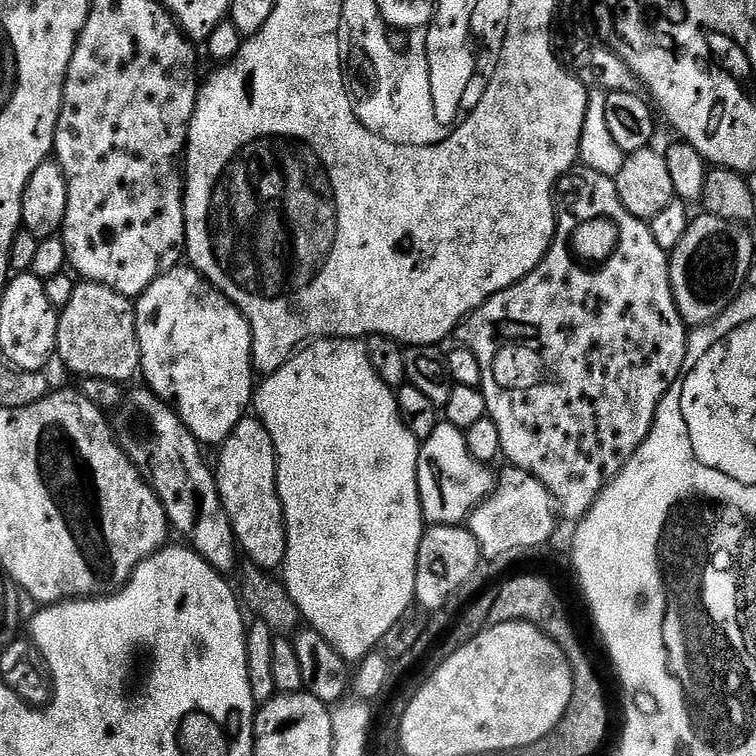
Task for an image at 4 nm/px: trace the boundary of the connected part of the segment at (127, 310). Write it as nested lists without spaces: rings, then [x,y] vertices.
[[[91,282],[77,283],[73,297],[68,305],[59,313],[60,325],[56,335],[56,352],[58,360],[80,378],[89,380],[114,380],[123,382],[141,371],[140,343],[136,333],[136,310],[133,301],[127,296],[118,294],[113,288]]]

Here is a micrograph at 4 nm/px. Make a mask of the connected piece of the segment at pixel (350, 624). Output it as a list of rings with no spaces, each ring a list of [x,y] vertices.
[[[321,338],[309,343],[303,350],[297,351],[296,355],[287,360],[274,375],[259,381],[254,392],[254,412],[266,426],[276,451],[278,494],[284,507],[284,525],[288,535],[282,583],[288,589],[290,598],[294,598],[307,627],[322,638],[326,638],[326,642],[330,642],[330,646],[334,646],[334,650],[338,650],[338,654],[345,660],[360,662],[365,657],[371,657],[383,645],[388,631],[399,620],[409,615],[408,607],[413,607],[416,599],[418,550],[422,546],[422,538],[426,531],[418,490],[418,458],[421,441],[416,440],[414,434],[410,434],[410,430],[404,425],[394,389],[386,386],[382,378],[378,378],[378,370],[374,370],[370,362],[367,343],[356,338]]]

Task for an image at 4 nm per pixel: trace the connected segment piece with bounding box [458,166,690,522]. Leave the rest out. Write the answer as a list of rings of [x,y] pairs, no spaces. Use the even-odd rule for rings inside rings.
[[[580,166],[560,179],[558,196],[561,201],[565,200],[565,204],[562,204],[556,218],[556,236],[552,240],[552,247],[548,249],[548,253],[544,255],[544,259],[540,261],[534,273],[535,279],[540,279],[541,290],[545,292],[544,301],[541,304],[528,304],[532,300],[531,283],[533,281],[525,278],[519,284],[512,284],[506,290],[492,296],[481,308],[476,309],[467,321],[460,325],[458,336],[464,339],[461,341],[470,351],[476,353],[478,366],[482,366],[480,388],[486,398],[487,419],[492,420],[494,426],[498,426],[498,434],[502,434],[503,459],[505,461],[508,459],[507,463],[511,467],[526,470],[531,476],[538,478],[538,482],[542,482],[542,486],[546,486],[546,490],[552,495],[555,507],[561,513],[564,511],[572,522],[576,522],[587,516],[588,512],[595,507],[601,492],[608,487],[613,478],[624,471],[624,465],[627,464],[628,459],[644,445],[644,439],[651,434],[652,426],[656,422],[656,411],[662,398],[675,386],[680,379],[680,373],[684,371],[690,332],[684,319],[680,317],[679,310],[676,309],[676,299],[672,297],[672,283],[668,277],[669,253],[664,252],[662,246],[658,246],[658,242],[652,240],[651,227],[645,221],[634,218],[634,214],[630,214],[630,210],[622,206],[622,198],[618,198],[615,179]],[[572,272],[580,275],[580,284],[572,277]],[[647,284],[648,296],[652,299],[652,316],[644,316],[636,321],[627,320],[624,316],[616,316],[612,308],[619,306],[620,292],[636,292]],[[579,300],[580,316],[572,316],[576,312],[572,304],[578,303]]]

